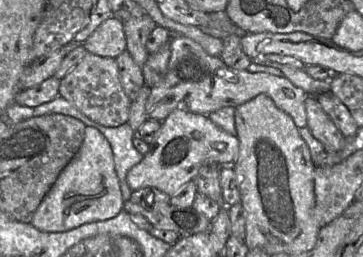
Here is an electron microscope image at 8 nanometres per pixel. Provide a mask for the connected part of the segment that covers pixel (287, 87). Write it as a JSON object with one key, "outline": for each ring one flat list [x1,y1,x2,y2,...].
{"outline":[[172,34,167,73,160,83,150,89,145,106,147,117,169,90,177,85,185,86,183,108,194,113,208,115,224,107,237,107,263,93,268,95,280,110,287,113,298,128,307,126,305,99,309,95,288,78,266,72,252,73,230,68,219,56,208,54,191,38]]}

